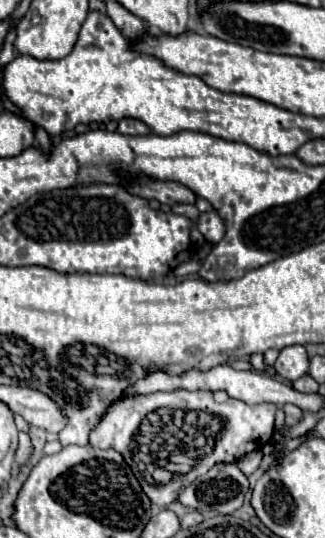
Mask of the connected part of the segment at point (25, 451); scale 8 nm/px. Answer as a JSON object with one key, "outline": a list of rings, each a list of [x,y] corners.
{"outline":[[[19,433],[19,449],[17,449],[17,463],[23,465],[31,455],[31,441],[29,441],[29,435],[27,433]]]}

